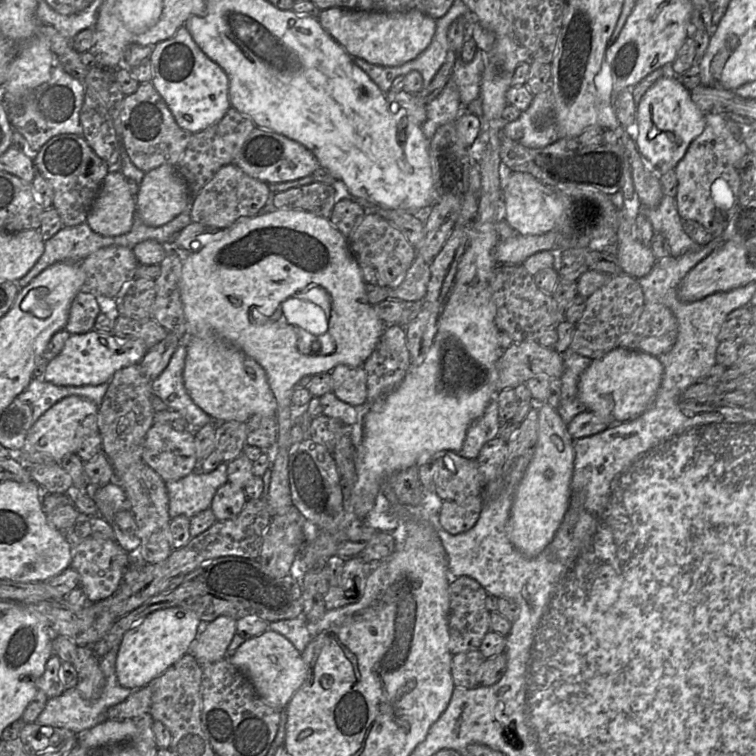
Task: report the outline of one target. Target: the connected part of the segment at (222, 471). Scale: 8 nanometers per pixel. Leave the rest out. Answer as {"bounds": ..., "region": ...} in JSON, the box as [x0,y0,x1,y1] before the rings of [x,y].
{"bounds":[166,463,228,518],"region":[[[220,463],[210,473],[196,470],[179,480],[166,481],[170,518],[179,515],[192,518],[210,508],[218,488],[228,482],[227,464]]]}

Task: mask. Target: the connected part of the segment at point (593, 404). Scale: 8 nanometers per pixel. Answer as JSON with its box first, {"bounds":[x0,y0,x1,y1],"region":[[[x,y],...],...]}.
{"bounds":[578,347,664,423],"region":[[[617,347],[600,358],[593,359],[580,375],[578,399],[586,408],[615,423],[630,421],[653,404],[664,374],[658,357],[638,350]]]}

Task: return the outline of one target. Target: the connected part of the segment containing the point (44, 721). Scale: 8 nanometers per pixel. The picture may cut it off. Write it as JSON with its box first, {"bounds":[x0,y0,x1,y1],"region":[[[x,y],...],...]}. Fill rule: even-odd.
{"bounds":[36,640,133,734],"region":[[[121,640],[117,646],[112,646],[108,653],[100,658],[100,668],[105,677],[105,685],[96,699],[87,700],[81,696],[76,688],[65,690],[63,694],[48,700],[44,710],[38,716],[36,724],[53,728],[65,728],[75,734],[93,728],[94,726],[106,721],[106,711],[124,701],[133,691],[122,687],[116,677],[116,658]]]}

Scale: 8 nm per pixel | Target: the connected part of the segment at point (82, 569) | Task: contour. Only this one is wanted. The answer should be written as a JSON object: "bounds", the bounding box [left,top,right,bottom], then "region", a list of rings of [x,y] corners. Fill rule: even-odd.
{"bounds":[72,536,131,603],"region":[[[89,536],[79,541],[73,549],[72,564],[80,575],[80,587],[94,603],[113,595],[120,586],[123,575],[131,564],[131,558],[115,539],[100,539]]]}

